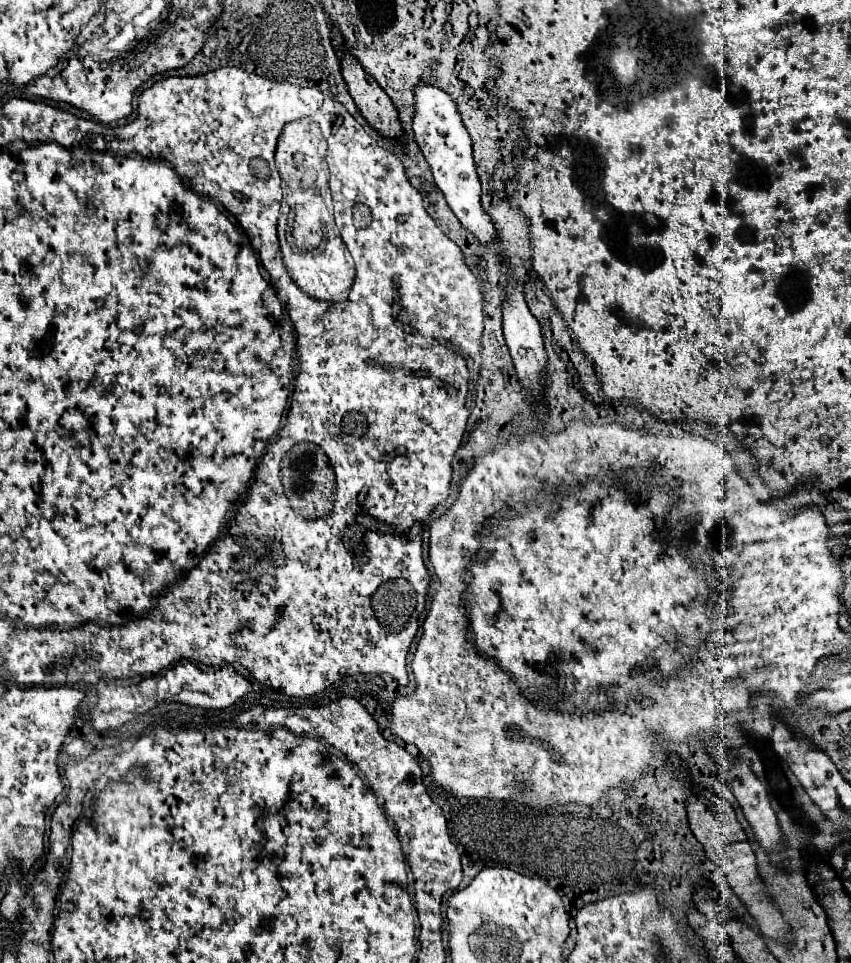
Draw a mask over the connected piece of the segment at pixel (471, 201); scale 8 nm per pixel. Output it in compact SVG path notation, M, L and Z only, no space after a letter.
M426 82L418 84L416 90L416 116L414 116L414 138L420 150L426 156L426 162L432 168L436 186L446 196L448 206L462 222L462 226L476 236L480 244L496 244L498 232L494 228L492 218L484 212L480 204L480 180L476 174L476 166L472 160L472 144L470 136L460 120L454 100L440 88L430 86Z

